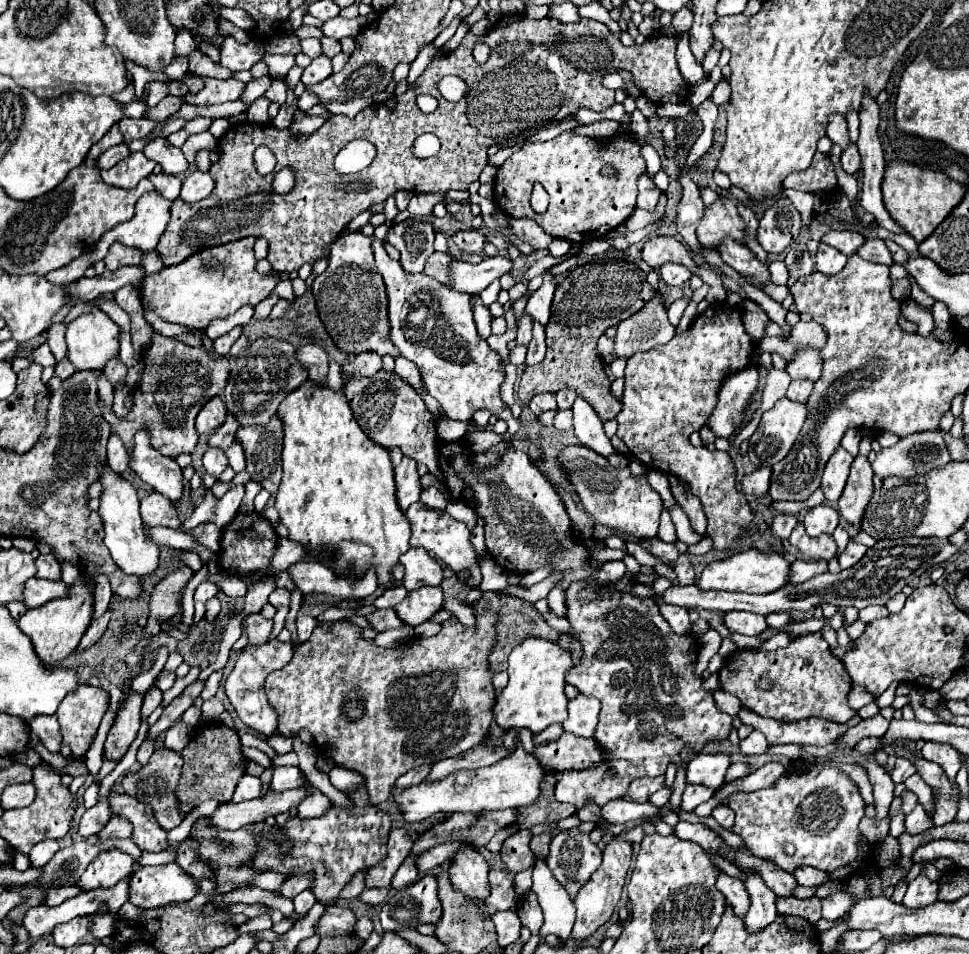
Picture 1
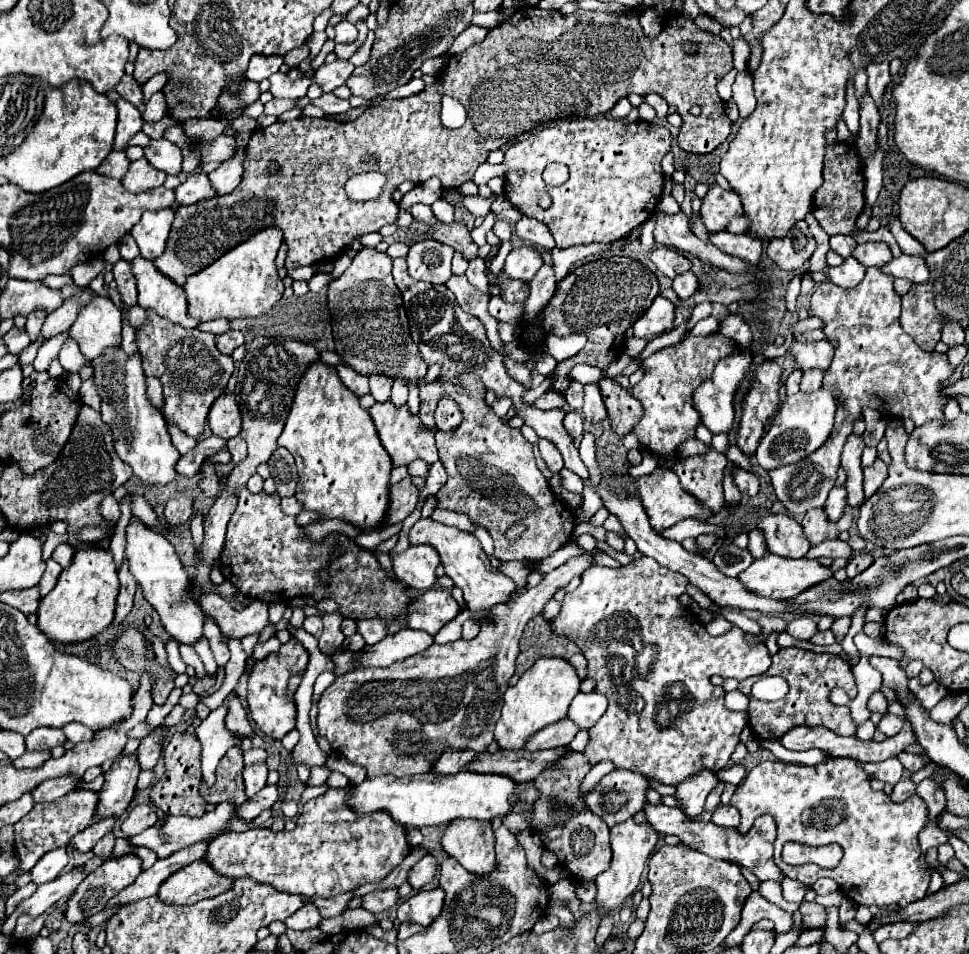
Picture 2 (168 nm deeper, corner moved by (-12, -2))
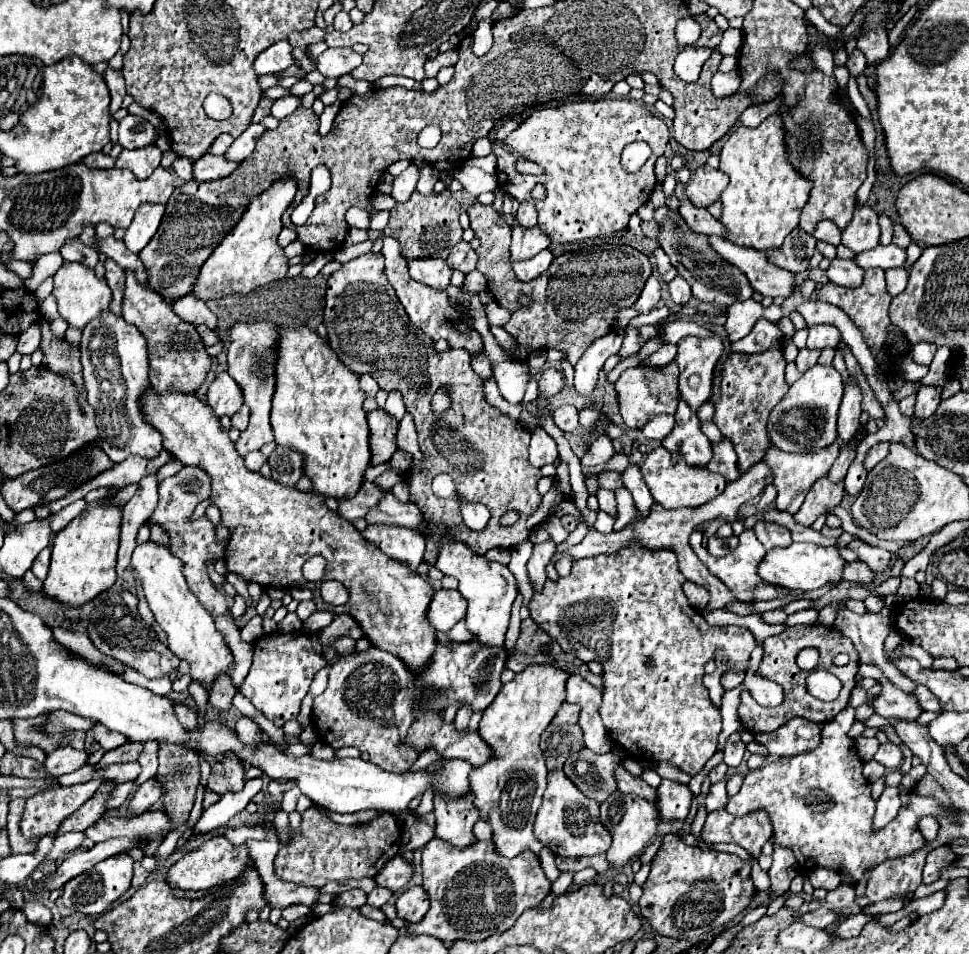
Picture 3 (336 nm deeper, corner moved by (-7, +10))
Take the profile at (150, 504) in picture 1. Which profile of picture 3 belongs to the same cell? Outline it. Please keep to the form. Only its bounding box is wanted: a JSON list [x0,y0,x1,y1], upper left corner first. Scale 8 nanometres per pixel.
[151,468,229,616]

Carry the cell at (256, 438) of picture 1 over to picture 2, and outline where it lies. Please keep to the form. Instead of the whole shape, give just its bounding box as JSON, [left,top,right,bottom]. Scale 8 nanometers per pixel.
[268,448,298,498]

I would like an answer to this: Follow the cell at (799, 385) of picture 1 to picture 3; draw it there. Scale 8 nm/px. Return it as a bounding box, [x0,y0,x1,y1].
[795,348,819,374]

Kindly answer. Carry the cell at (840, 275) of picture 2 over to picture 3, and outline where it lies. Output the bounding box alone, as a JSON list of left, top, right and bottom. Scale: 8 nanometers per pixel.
[827,258,865,288]

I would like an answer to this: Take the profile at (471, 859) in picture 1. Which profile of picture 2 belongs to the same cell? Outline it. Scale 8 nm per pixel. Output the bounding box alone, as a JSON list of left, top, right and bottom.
[442,820,496,874]

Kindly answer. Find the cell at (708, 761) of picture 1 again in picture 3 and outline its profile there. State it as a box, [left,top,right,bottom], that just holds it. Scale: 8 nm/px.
[657,780,693,820]

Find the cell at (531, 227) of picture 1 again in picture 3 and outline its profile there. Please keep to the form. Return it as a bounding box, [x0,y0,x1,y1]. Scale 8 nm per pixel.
[517,204,537,228]

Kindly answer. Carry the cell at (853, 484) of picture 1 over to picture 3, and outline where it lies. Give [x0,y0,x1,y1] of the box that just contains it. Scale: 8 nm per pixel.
[865,442,889,472]

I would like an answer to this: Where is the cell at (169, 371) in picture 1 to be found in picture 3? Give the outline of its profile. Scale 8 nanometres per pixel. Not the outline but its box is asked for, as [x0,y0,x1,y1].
[123,272,213,394]

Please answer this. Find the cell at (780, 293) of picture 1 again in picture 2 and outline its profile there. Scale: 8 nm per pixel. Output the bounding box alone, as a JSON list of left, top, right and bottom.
[650,246,692,280]

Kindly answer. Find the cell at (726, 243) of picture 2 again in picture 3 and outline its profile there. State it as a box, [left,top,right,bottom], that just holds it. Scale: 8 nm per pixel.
[679,200,727,236]

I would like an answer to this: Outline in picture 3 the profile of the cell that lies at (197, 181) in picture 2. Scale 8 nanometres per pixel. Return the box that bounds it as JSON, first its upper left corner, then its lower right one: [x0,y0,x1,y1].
[193,154,239,182]

